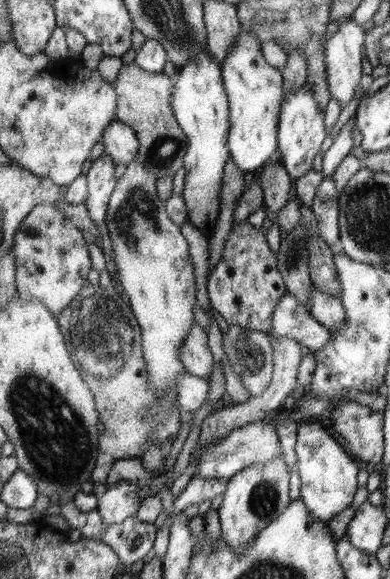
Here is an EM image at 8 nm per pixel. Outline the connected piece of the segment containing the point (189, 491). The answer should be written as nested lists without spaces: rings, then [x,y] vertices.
[[[196,477],[186,485],[180,497],[174,501],[174,511],[168,513],[165,526],[171,524],[174,515],[182,513],[182,510],[190,504],[199,505],[200,502],[206,502],[216,498],[219,494],[223,494],[226,490],[228,481],[219,479],[218,477]]]

